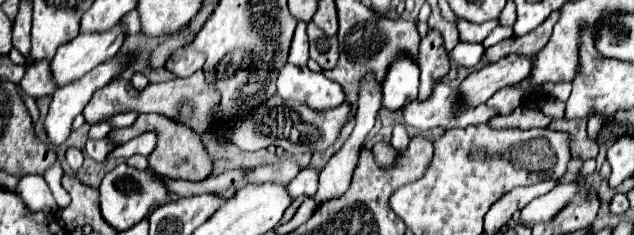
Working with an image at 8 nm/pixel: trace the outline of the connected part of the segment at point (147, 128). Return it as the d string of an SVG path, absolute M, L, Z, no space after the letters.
M139 114L139 118L135 120L133 126L117 128L109 134L109 138L113 142L121 144L121 142L129 142L131 138L139 136L141 132L155 132L157 134L157 152L153 152L153 156L149 156L149 164L151 164L153 172L167 176L167 178L179 178L179 180L191 180L191 182L201 182L211 176L213 158L205 150L203 140L197 134L189 132L189 128L185 128L181 124L173 124L173 120L165 120L159 114Z

